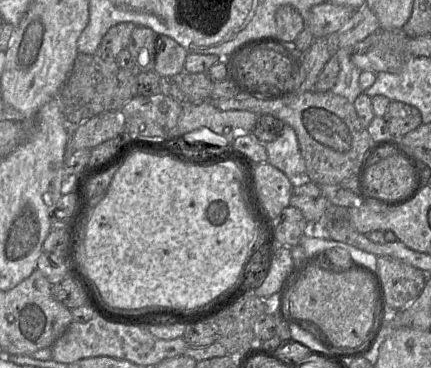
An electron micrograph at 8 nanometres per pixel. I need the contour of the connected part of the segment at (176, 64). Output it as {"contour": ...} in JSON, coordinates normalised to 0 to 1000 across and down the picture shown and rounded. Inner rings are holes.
{"contour":[[[367,95],[355,193],[371,209],[394,209],[422,198],[434,152],[436,141],[406,109]]]}

